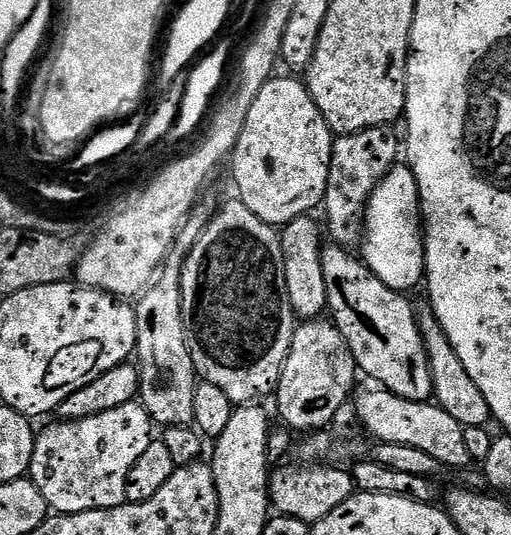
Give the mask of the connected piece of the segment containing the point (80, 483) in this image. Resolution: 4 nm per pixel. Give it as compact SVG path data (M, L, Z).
M141 402L120 405L120 409L108 409L108 413L96 413L92 417L54 421L51 427L37 432L28 478L37 485L47 508L60 515L75 515L85 511L103 511L120 507L126 502L124 485L128 481L128 469L136 465L140 453L152 442L152 420Z

